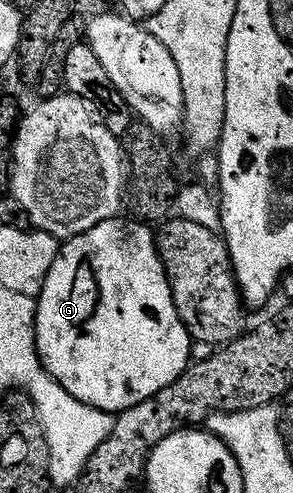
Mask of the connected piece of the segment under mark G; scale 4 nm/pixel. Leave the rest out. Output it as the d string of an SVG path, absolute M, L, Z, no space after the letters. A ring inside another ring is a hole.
M116 216L109 220L101 220L101 224L93 224L93 228L66 239L60 245L53 264L49 264L49 272L41 284L41 292L35 298L35 347L39 353L41 364L47 369L49 376L53 376L53 380L57 380L57 384L61 384L61 388L65 388L65 392L69 392L69 396L73 396L93 408L108 412L124 410L153 396L153 392L165 388L171 382L176 382L179 375L187 369L192 361L193 339L188 334L185 324L177 316L177 308L173 304L167 273L162 260L159 259L159 250L155 246L155 234L152 227L134 217L123 217Z

